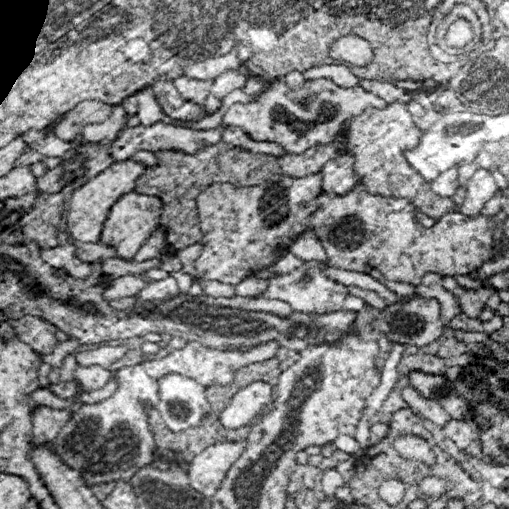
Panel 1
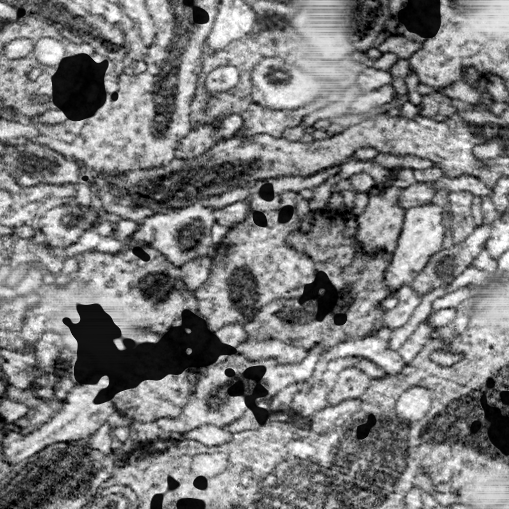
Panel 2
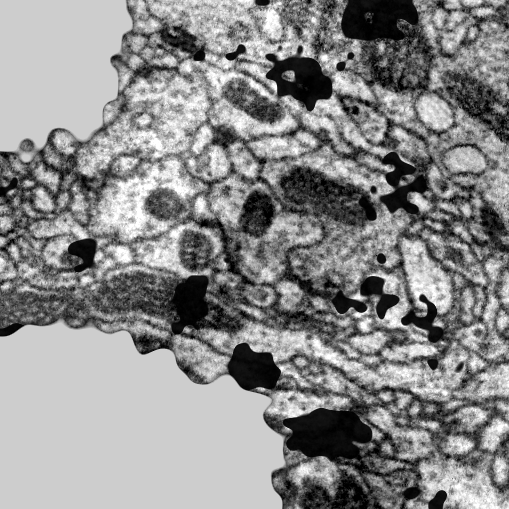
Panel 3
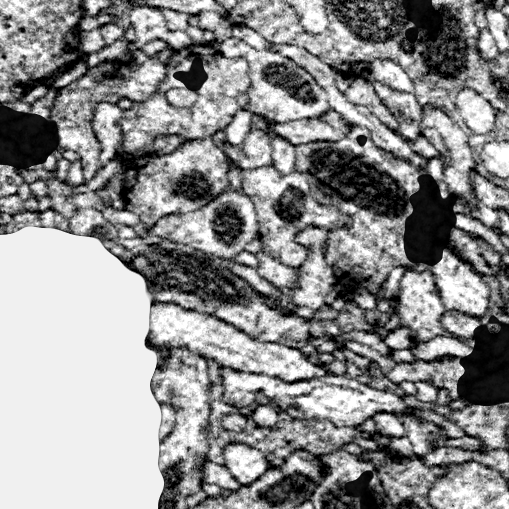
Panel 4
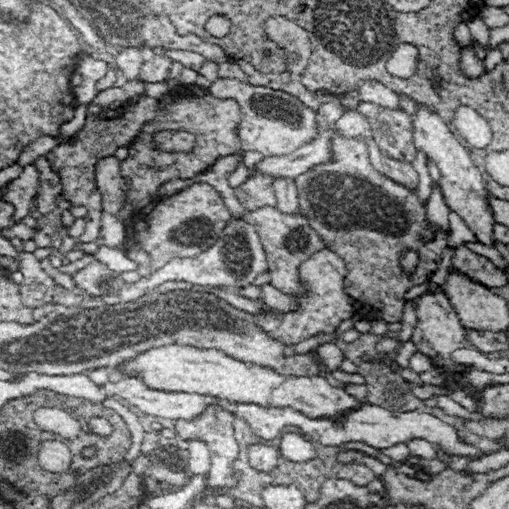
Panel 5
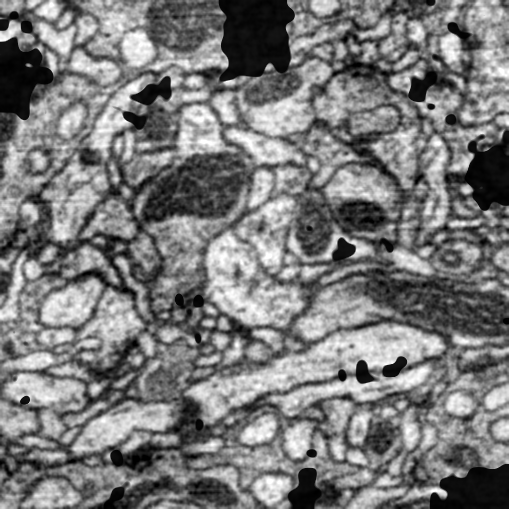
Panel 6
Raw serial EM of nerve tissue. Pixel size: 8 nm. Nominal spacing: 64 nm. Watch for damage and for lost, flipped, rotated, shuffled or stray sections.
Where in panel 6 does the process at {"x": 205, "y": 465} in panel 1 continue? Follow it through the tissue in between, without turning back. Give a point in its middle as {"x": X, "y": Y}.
{"x": 269, "y": 490}

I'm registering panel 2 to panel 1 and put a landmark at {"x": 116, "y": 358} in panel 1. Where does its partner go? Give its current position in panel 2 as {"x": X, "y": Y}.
{"x": 350, "y": 105}

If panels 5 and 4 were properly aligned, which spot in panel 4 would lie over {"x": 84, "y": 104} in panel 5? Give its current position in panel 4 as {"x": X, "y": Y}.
{"x": 92, "y": 51}

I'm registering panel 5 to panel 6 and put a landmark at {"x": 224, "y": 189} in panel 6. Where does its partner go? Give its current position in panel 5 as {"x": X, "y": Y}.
{"x": 324, "y": 204}

